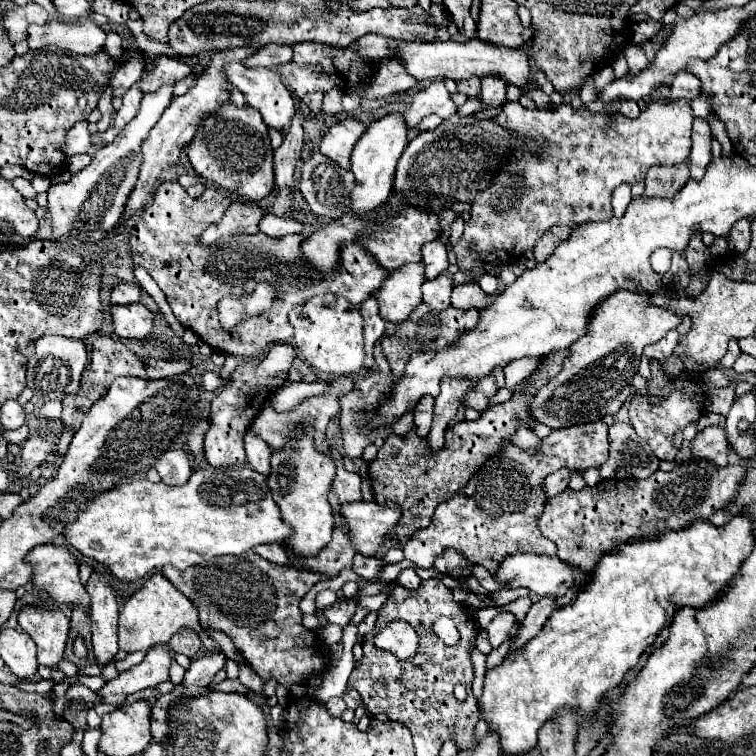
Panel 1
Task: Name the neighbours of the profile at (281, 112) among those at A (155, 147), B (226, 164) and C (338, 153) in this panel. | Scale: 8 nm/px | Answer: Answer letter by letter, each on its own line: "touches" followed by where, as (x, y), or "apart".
A: touches (223, 72)
B: touches (260, 114)
C: apart

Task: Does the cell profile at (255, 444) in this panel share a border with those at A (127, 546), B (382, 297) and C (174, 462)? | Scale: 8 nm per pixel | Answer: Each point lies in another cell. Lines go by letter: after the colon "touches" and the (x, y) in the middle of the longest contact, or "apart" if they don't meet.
A: touches (254, 470)
B: apart
C: apart

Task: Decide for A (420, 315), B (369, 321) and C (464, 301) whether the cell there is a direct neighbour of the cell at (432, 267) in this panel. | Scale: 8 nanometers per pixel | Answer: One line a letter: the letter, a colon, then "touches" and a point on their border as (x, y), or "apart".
A: apart
B: apart
C: apart

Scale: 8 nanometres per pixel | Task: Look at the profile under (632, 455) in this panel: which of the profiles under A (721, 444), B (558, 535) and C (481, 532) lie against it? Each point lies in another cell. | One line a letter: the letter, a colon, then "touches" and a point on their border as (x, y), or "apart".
A: apart
B: touches (646, 478)
C: touches (608, 448)

